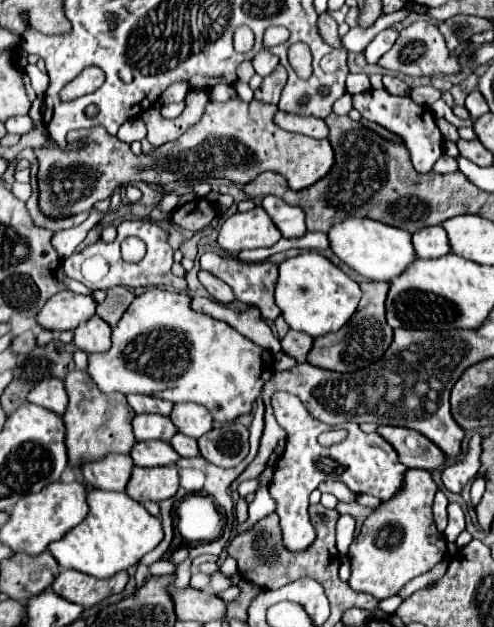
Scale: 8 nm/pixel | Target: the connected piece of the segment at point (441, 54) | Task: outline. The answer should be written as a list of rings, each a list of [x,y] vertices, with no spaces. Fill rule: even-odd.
[[[417,21],[417,23],[411,23],[409,27],[405,27],[399,33],[399,39],[395,41],[395,45],[379,59],[379,65],[385,69],[391,69],[391,71],[401,71],[405,75],[413,75],[413,77],[449,75],[449,73],[459,71],[459,59],[449,55],[443,35],[439,33],[439,29],[435,25],[431,25],[427,21]]]

